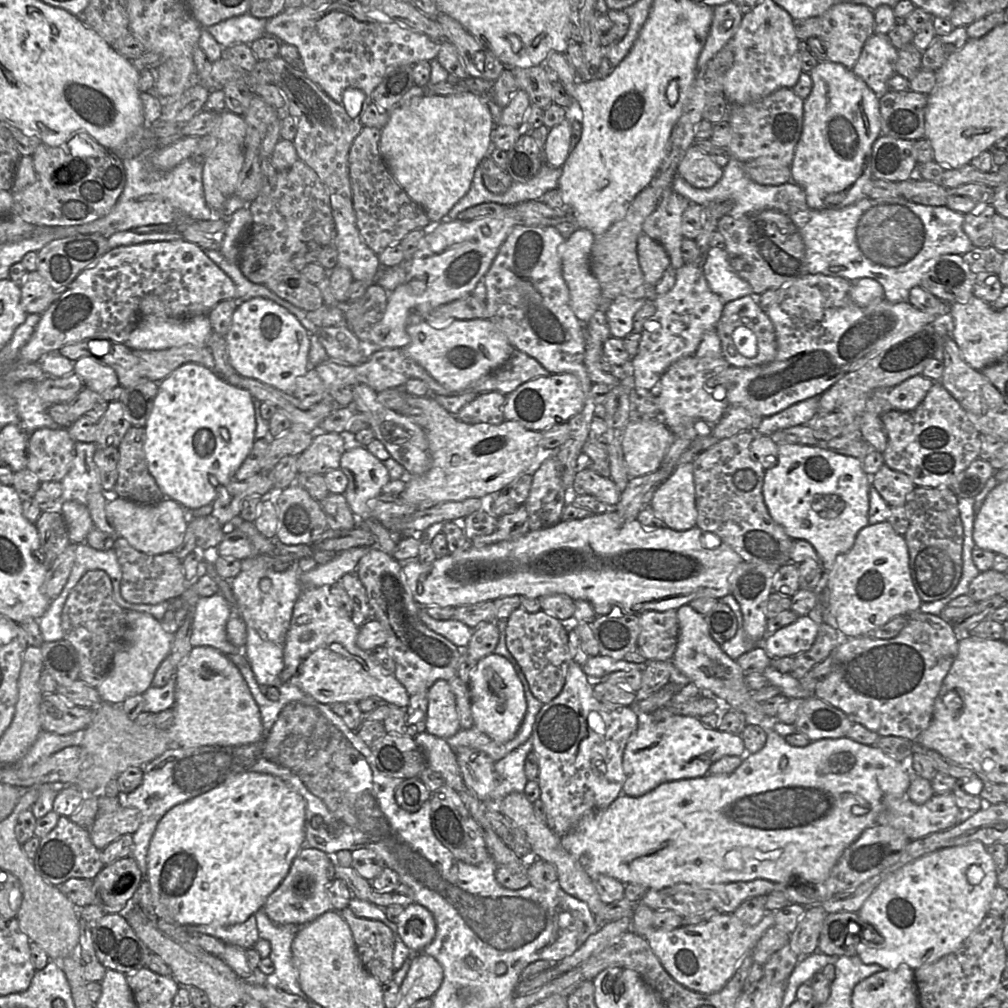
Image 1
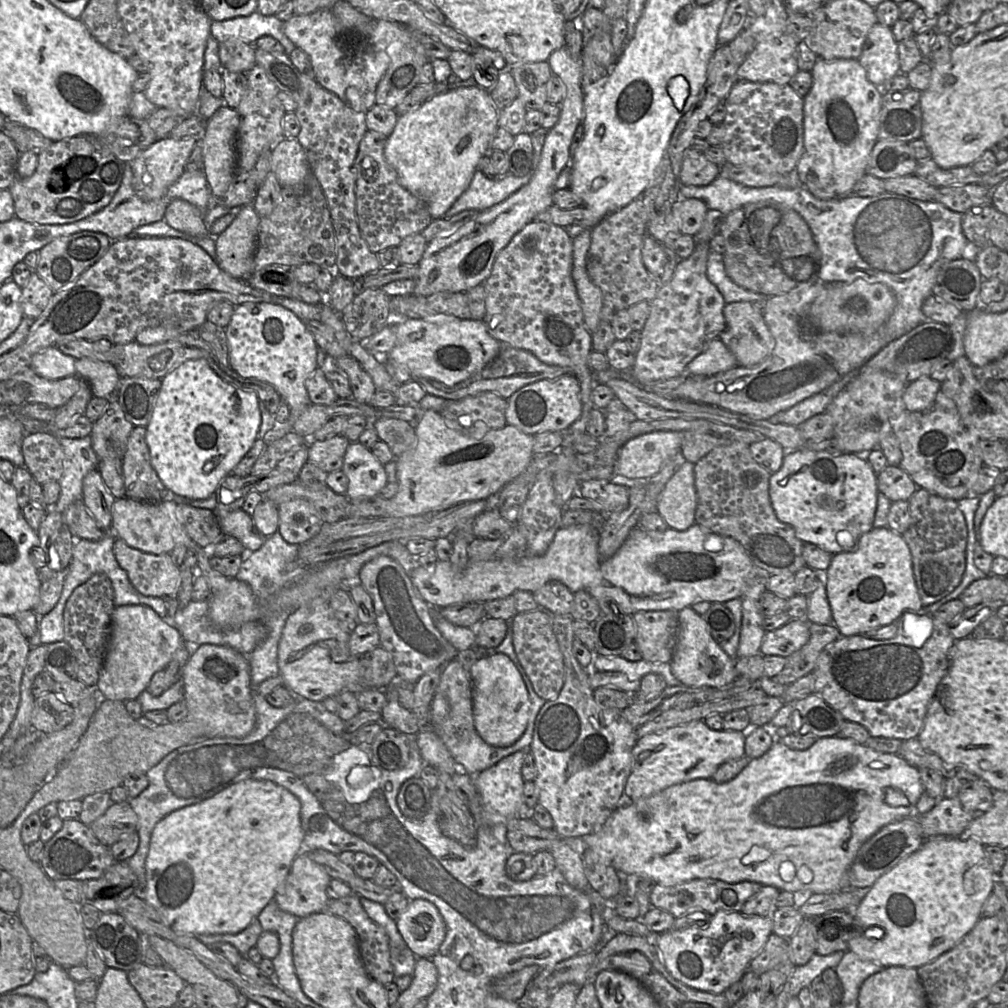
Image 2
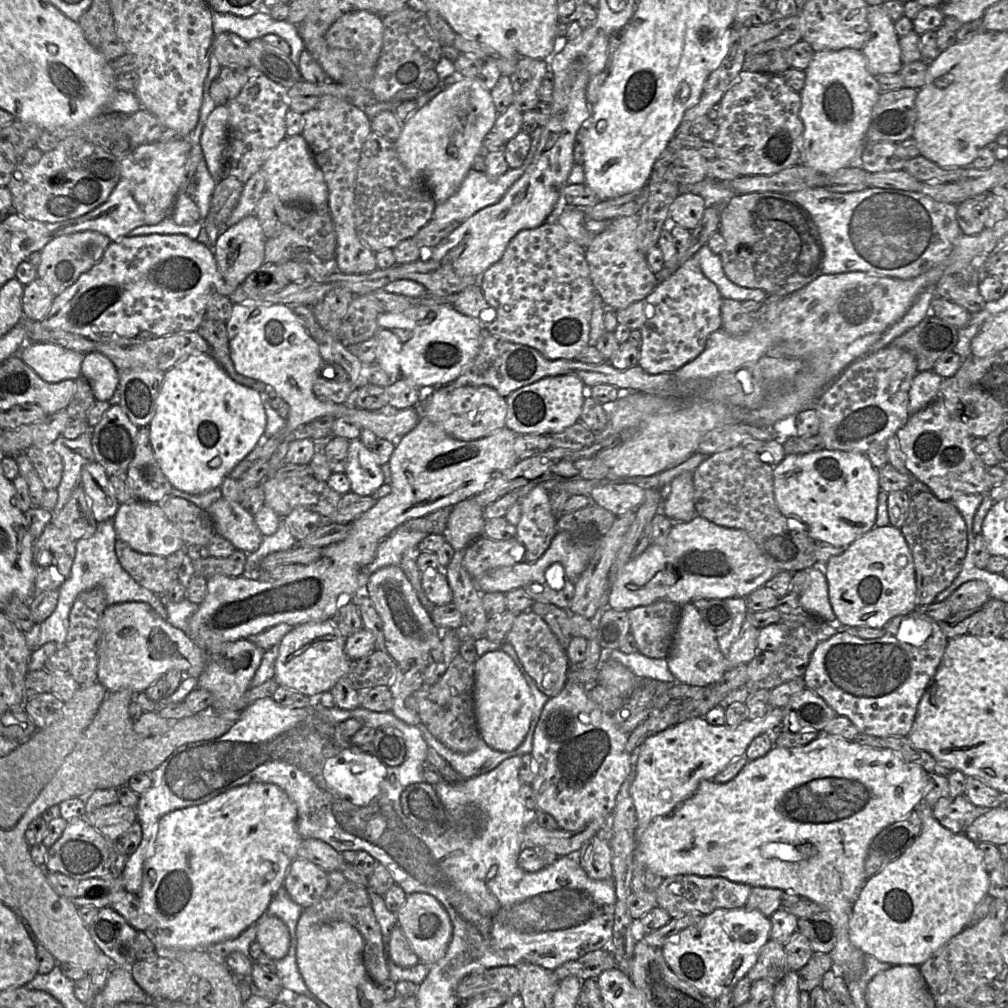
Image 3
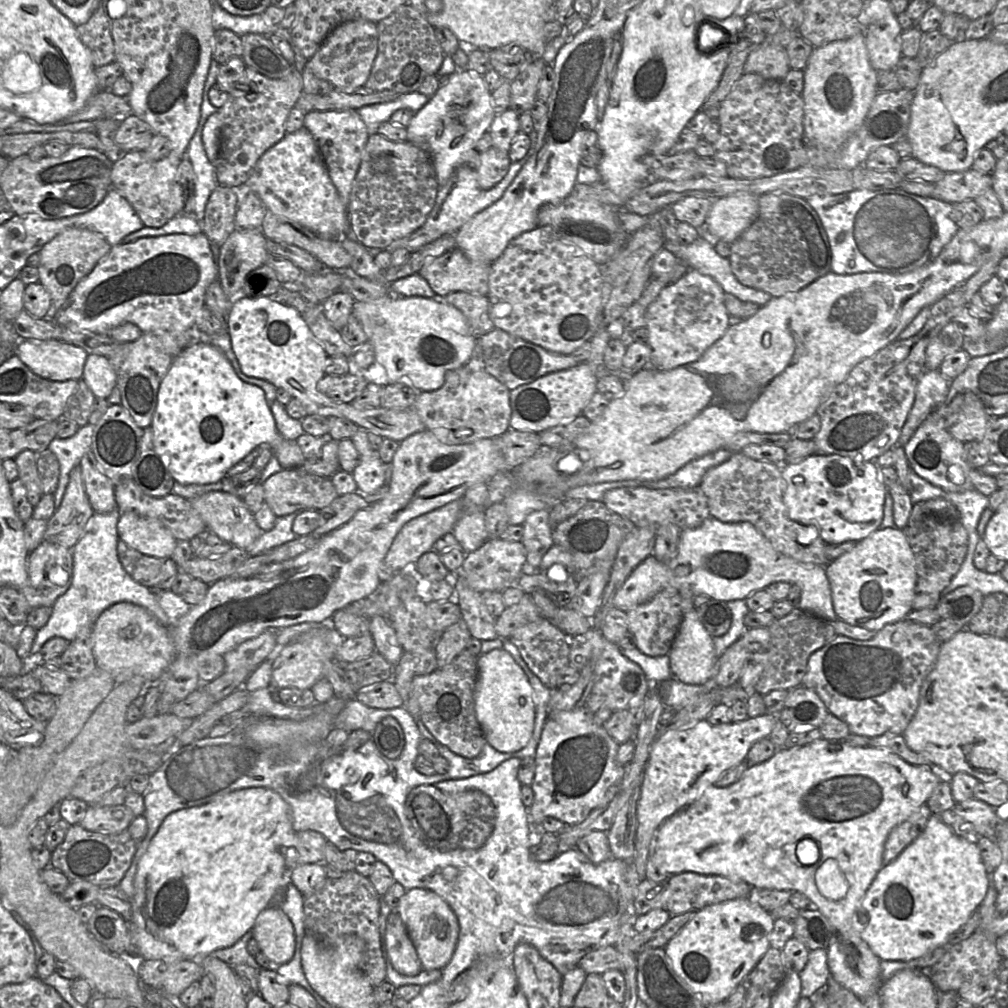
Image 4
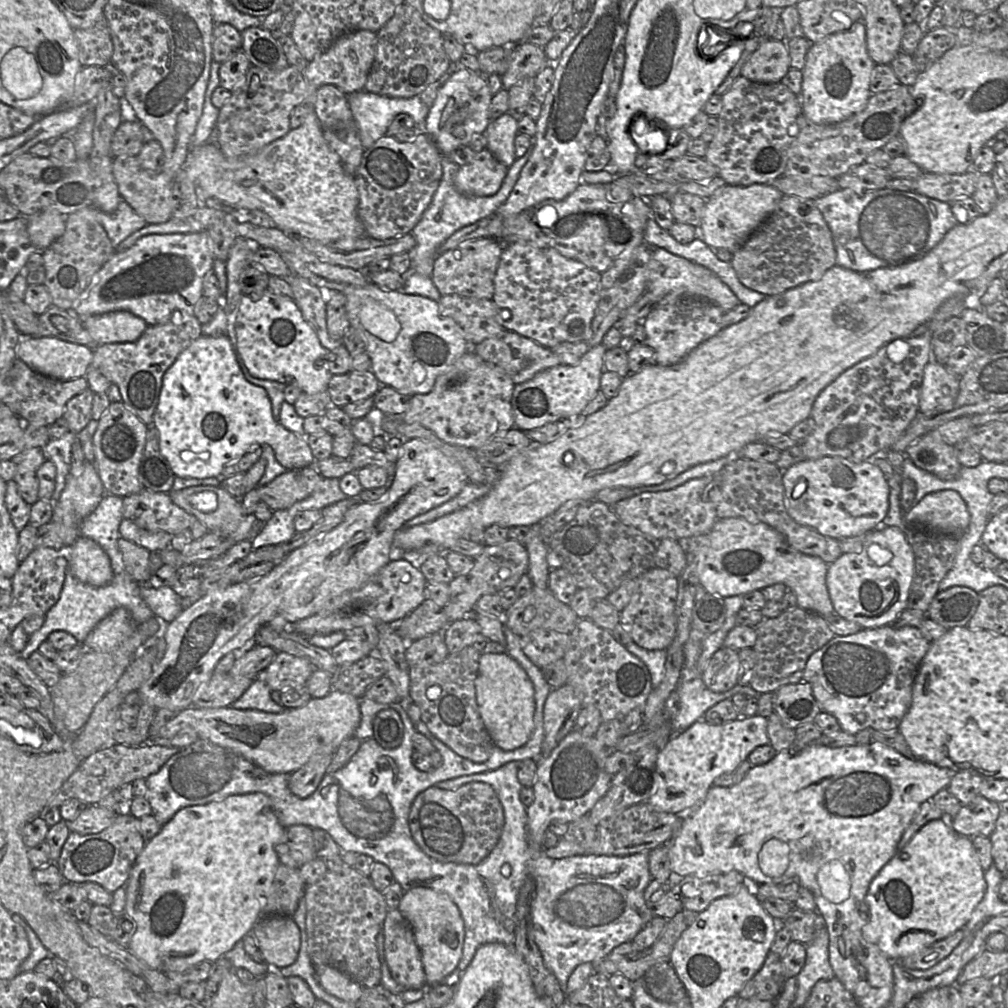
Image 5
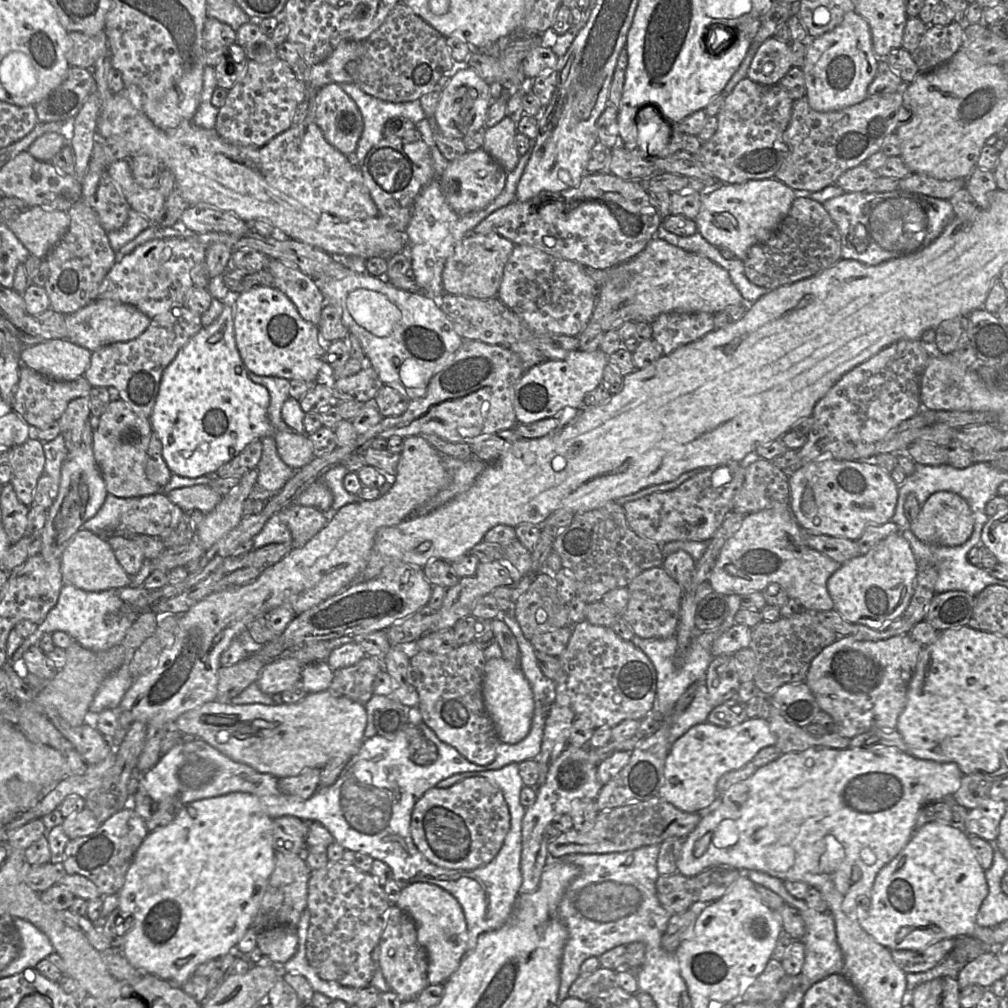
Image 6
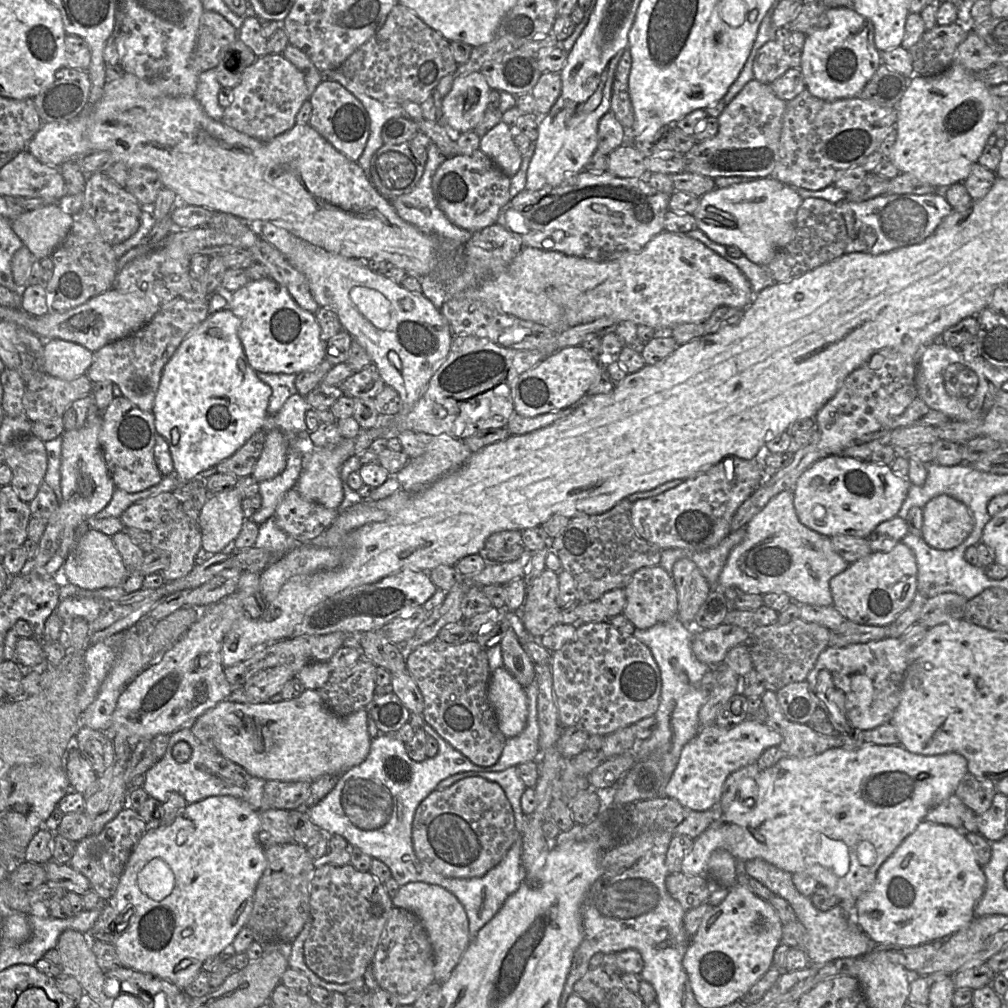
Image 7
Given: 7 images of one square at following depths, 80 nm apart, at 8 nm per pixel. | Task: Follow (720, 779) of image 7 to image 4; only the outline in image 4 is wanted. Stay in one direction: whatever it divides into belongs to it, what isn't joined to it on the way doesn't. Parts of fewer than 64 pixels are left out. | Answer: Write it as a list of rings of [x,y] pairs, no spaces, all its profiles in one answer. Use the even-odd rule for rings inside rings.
[[[778,714],[748,717],[740,722],[721,725],[712,725],[707,720],[701,720],[691,728],[668,731],[653,741],[636,807],[634,864],[642,880],[646,879],[650,844],[658,827],[679,810],[696,801],[723,773],[746,761],[751,746],[758,740],[767,738],[777,720]]]

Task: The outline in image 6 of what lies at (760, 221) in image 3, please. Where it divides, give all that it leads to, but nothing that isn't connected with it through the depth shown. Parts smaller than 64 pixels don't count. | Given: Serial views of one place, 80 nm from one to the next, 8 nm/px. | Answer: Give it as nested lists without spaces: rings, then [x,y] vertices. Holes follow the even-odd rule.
[[[796,197],[789,213],[769,239],[753,245],[744,260],[747,279],[774,290],[813,277],[841,259],[841,236],[823,205],[806,197]]]

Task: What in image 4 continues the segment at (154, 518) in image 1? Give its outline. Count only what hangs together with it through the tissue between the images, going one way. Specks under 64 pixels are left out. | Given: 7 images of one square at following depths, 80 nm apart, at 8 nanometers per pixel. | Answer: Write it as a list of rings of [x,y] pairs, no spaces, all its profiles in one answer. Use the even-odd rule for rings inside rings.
[[[132,511],[121,513],[117,533],[129,547],[162,560],[171,557],[177,542],[160,521]]]

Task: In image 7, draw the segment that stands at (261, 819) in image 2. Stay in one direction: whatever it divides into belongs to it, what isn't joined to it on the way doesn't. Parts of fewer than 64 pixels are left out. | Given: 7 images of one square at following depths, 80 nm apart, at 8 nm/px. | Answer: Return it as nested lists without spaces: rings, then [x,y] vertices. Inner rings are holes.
[[[230,795],[211,796],[188,804],[171,824],[150,826],[130,854],[117,890],[109,899],[113,900],[117,913],[122,913],[128,920],[128,926],[114,943],[120,964],[166,979],[185,990],[208,958],[230,948],[240,930],[246,926],[257,884],[267,866],[264,847],[257,838],[259,831],[259,811]],[[154,858],[163,859],[175,876],[173,890],[162,900],[152,899],[138,885],[139,872]]]

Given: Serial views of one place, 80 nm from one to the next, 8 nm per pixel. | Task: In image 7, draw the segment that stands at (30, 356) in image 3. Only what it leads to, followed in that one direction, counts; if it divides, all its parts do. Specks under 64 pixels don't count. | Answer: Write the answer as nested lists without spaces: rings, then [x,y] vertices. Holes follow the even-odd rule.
[[[62,339],[45,340],[43,372],[63,380],[73,380],[87,374],[93,361],[93,352]]]

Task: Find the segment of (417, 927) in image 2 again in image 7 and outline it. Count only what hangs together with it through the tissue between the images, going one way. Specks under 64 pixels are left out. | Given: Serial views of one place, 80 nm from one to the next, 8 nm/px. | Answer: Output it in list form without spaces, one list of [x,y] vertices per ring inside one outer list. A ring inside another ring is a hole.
[[[420,881],[400,886],[392,903],[395,907],[412,911],[421,919],[433,947],[434,982],[443,983],[470,944],[469,921],[463,905],[444,887]]]

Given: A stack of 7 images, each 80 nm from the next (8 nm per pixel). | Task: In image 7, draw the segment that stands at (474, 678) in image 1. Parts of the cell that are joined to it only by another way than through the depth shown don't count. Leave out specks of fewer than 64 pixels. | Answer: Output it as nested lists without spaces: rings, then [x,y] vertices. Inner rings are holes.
[[[504,666],[492,671],[488,698],[504,736],[508,739],[519,735],[527,722],[527,695],[525,688]]]

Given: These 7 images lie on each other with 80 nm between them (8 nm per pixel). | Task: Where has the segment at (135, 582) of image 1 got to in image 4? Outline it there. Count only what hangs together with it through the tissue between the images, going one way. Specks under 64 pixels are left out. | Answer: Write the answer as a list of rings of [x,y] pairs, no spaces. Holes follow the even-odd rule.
[[[118,538],[117,554],[125,571],[138,583],[152,588],[156,584],[163,560],[142,554]]]

